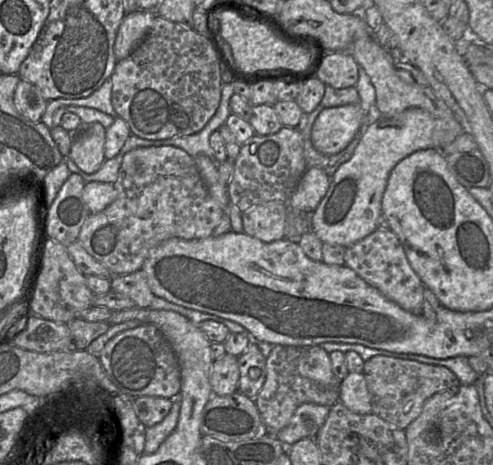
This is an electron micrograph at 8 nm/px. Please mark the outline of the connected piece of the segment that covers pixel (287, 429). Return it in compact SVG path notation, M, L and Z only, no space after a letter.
M315 403L300 405L289 423L275 436L282 444L294 444L303 438L314 438L324 424L331 407Z

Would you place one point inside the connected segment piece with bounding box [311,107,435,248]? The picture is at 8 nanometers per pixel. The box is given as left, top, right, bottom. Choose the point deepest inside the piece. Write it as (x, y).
(348, 212)

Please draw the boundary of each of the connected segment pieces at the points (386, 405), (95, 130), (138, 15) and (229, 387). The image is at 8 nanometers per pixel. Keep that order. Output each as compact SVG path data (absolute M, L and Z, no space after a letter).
M382 355L367 360L363 374L371 397L372 413L402 430L406 430L421 414L431 396L460 385L458 378L443 366Z
M99 122L83 124L72 133L69 153L75 164L88 174L95 173L104 164L106 128Z
M136 10L124 16L114 43L117 61L125 59L134 51L152 27L155 16L155 10Z
M225 354L214 361L210 372L213 395L226 396L237 392L239 376L236 356Z

